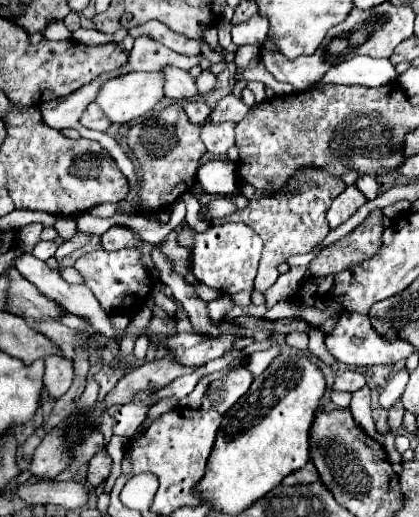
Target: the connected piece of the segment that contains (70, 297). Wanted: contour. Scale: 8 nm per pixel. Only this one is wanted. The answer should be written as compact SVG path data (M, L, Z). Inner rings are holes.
M19 257L17 267L23 271L23 277L33 277L31 283L33 283L47 299L53 299L55 303L59 303L59 305L61 305L63 309L67 309L69 313L87 319L87 321L95 327L95 331L97 331L99 335L103 335L103 337L107 337L107 339L115 339L115 341L125 339L127 331L125 331L125 329L123 329L123 331L121 331L121 329L115 329L115 327L111 325L109 313L101 307L101 303L95 299L95 295L91 295L91 291L89 291L85 285L67 285L57 269L51 269L45 261L35 259L35 257ZM31 261L35 261L35 273L31 271L31 269L33 269L33 267L31 267Z

